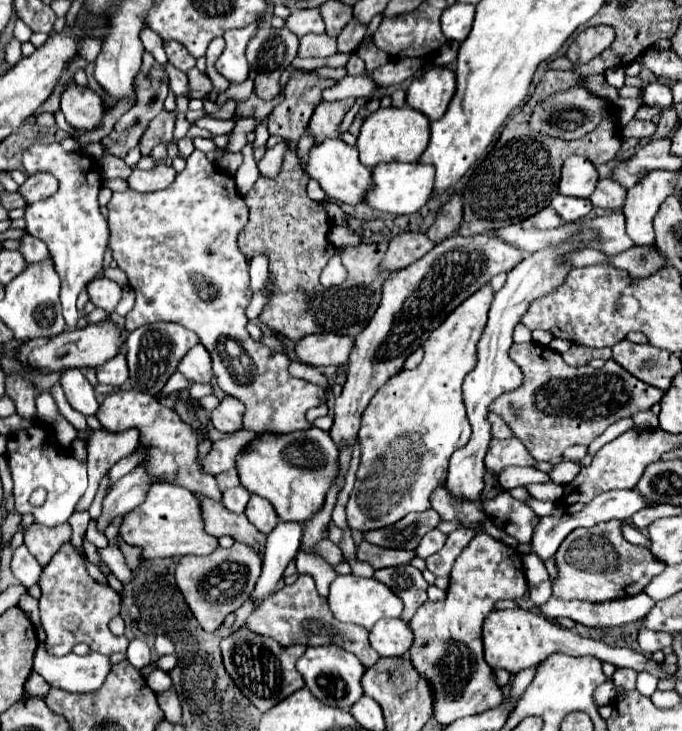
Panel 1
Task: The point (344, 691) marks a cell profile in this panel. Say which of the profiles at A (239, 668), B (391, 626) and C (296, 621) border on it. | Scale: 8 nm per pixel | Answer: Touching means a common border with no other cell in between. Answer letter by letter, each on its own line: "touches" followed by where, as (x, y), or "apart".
A: touches (298, 670)
B: apart
C: touches (343, 648)

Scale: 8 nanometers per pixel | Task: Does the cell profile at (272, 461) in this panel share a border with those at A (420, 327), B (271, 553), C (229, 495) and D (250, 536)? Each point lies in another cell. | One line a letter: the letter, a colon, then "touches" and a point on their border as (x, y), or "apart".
A: touches (333, 441)
B: touches (291, 520)
C: touches (246, 489)
D: apart

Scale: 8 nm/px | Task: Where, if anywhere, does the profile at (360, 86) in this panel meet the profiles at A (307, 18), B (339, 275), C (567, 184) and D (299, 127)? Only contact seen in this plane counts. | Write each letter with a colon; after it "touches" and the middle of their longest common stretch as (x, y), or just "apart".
A: apart
B: apart
C: apart
D: touches (327, 87)

